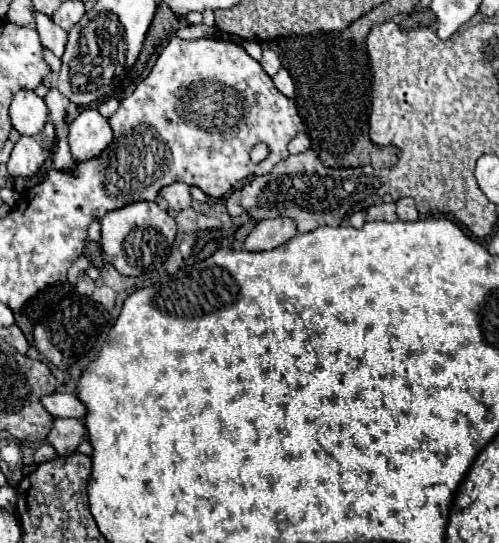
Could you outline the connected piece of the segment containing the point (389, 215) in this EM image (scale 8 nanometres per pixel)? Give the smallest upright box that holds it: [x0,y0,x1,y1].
[367,202,397,222]

